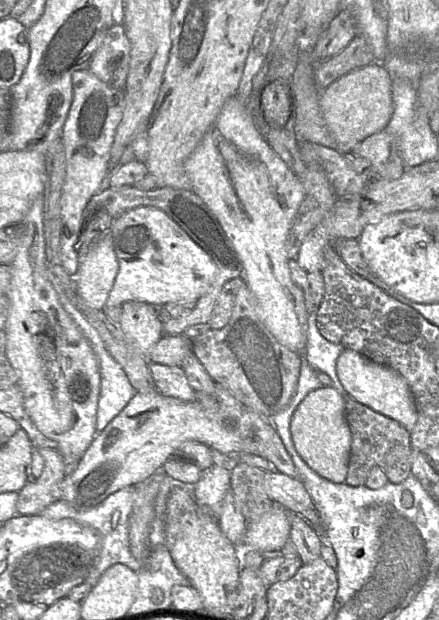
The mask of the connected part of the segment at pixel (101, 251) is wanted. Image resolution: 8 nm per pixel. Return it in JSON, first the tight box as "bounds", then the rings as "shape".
{"bounds":[74,231,119,310],"shape":[[[110,231],[103,234],[81,259],[74,280],[82,301],[91,308],[104,310],[119,270]]]}

